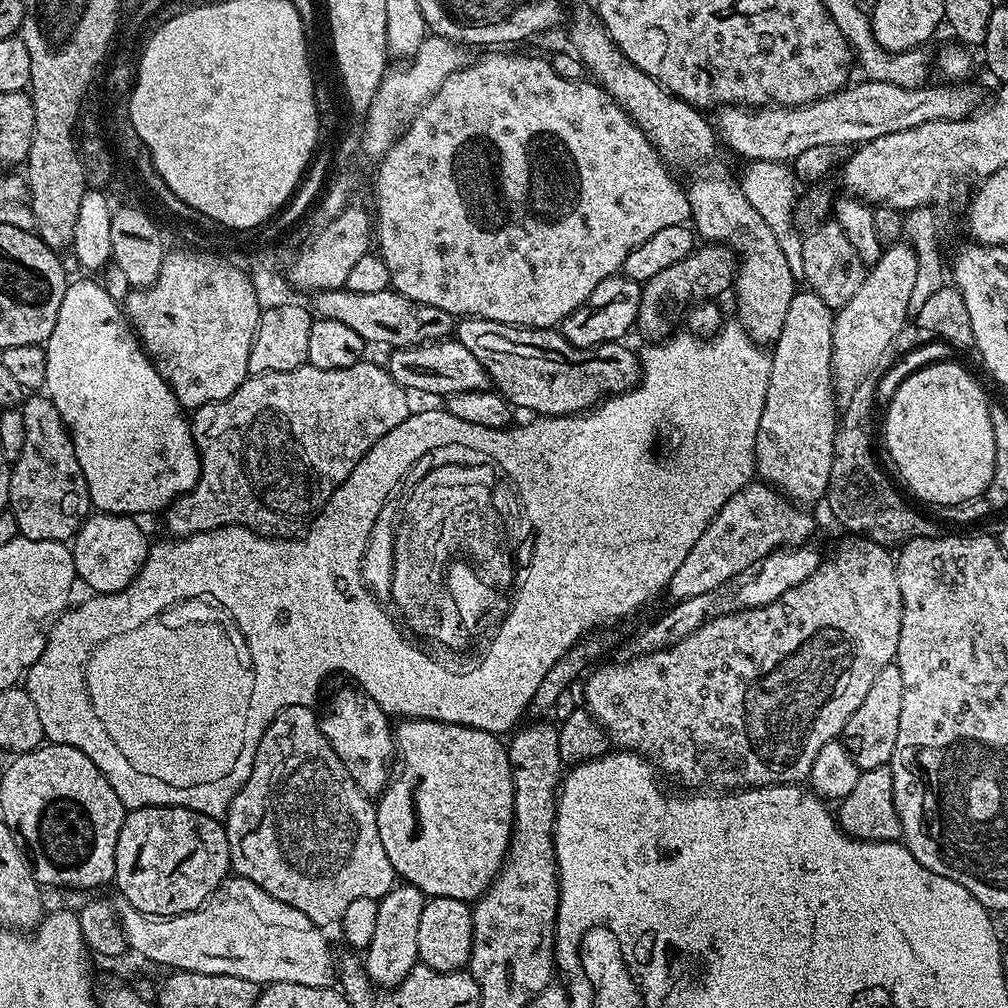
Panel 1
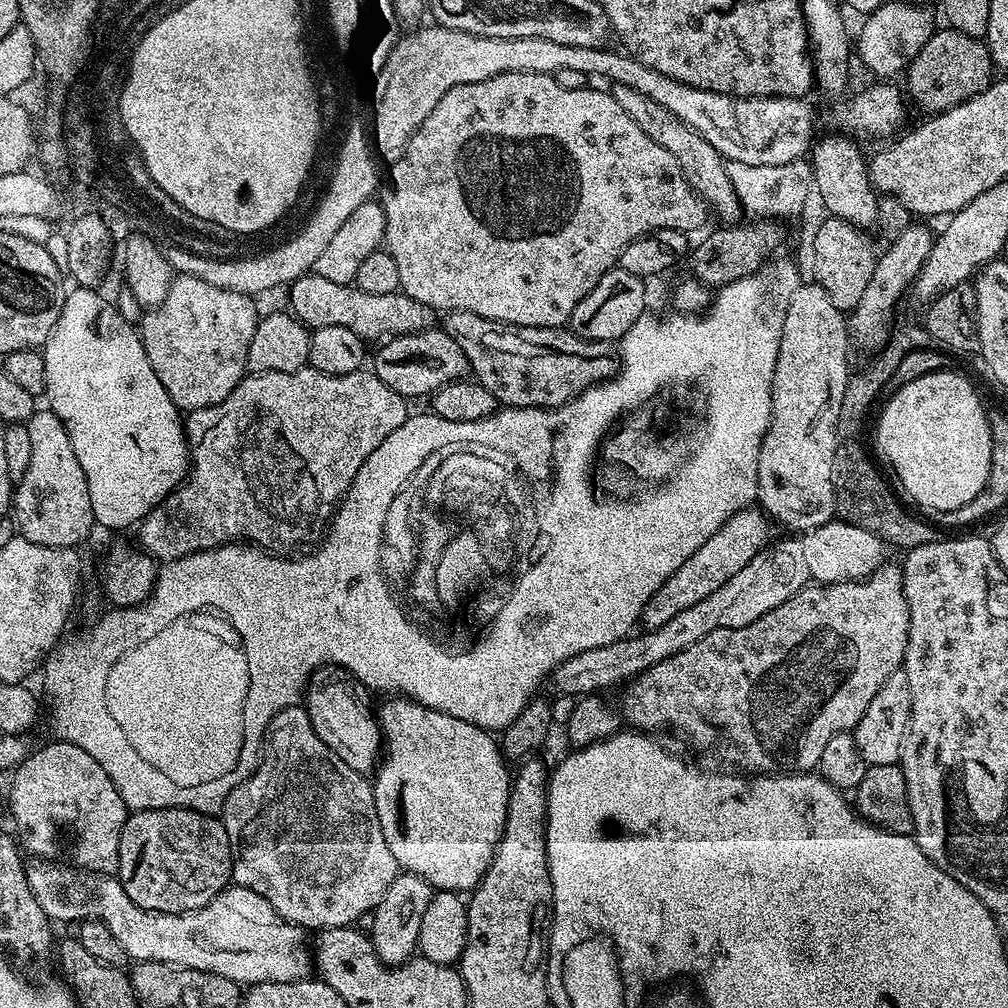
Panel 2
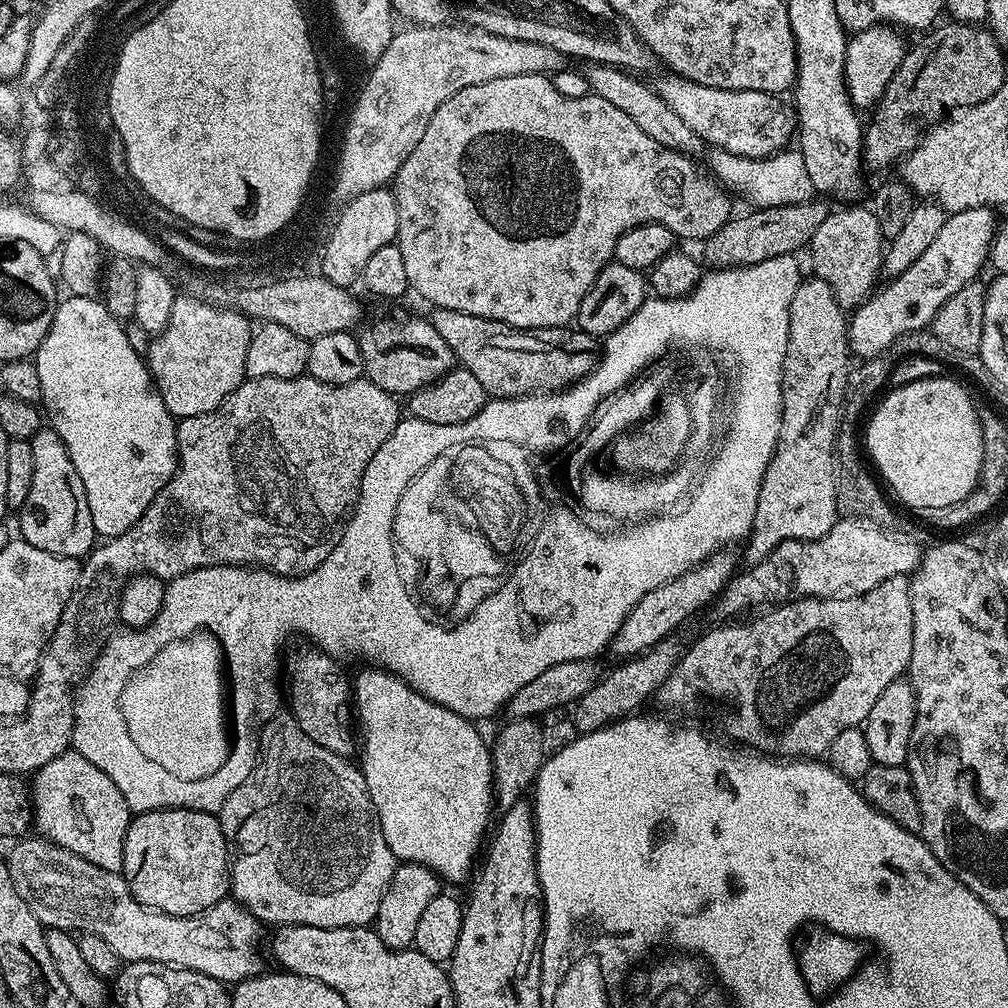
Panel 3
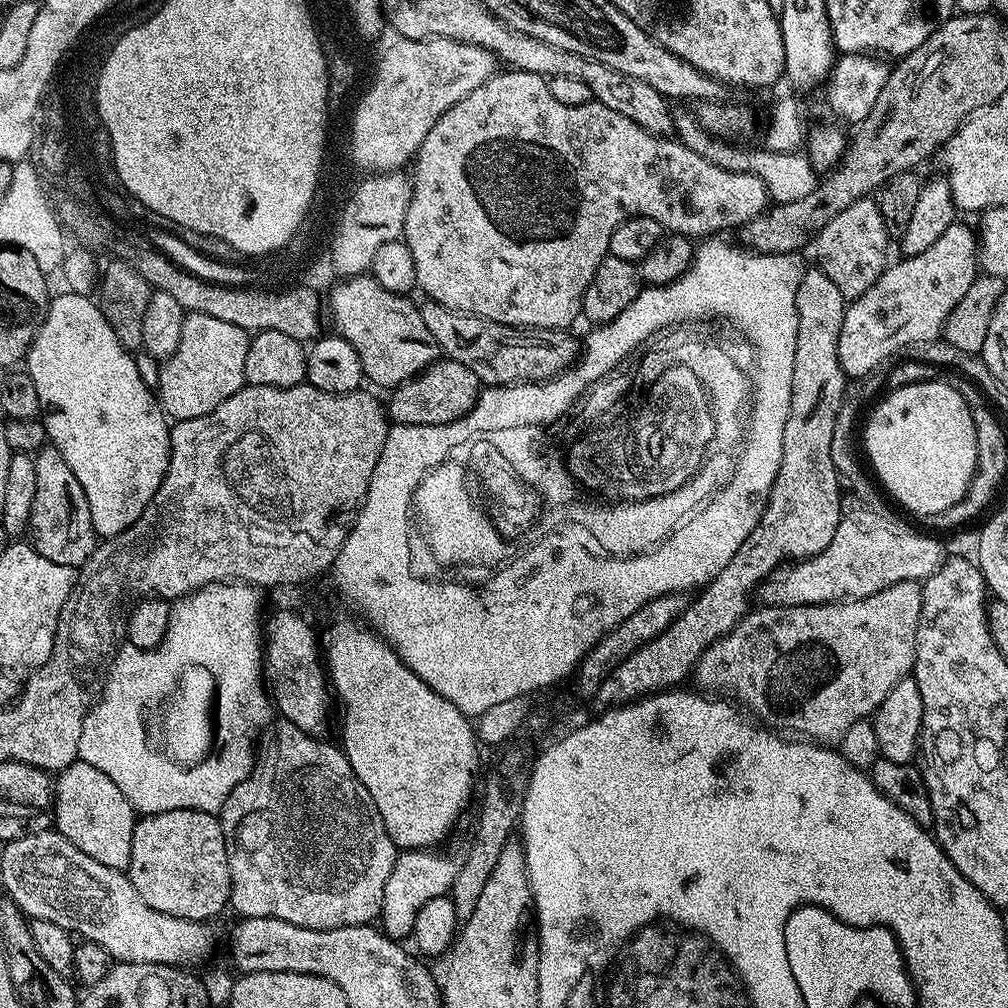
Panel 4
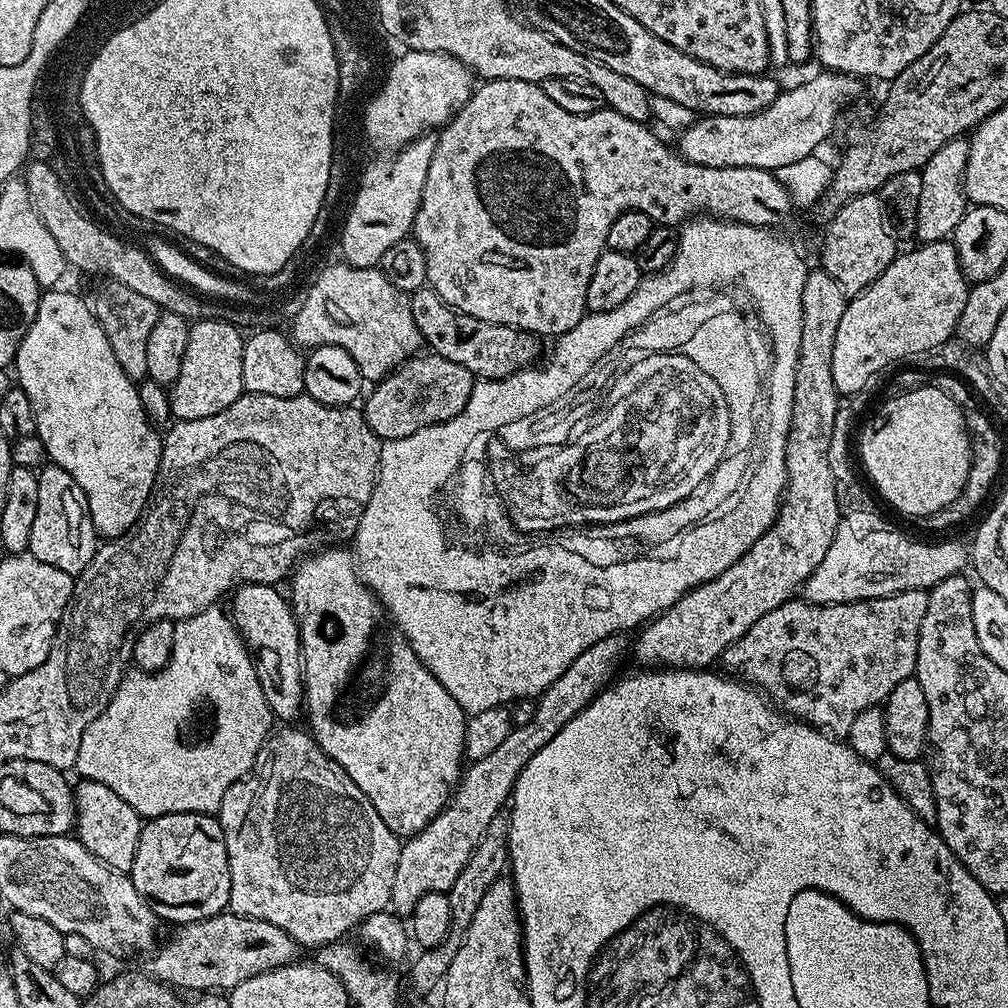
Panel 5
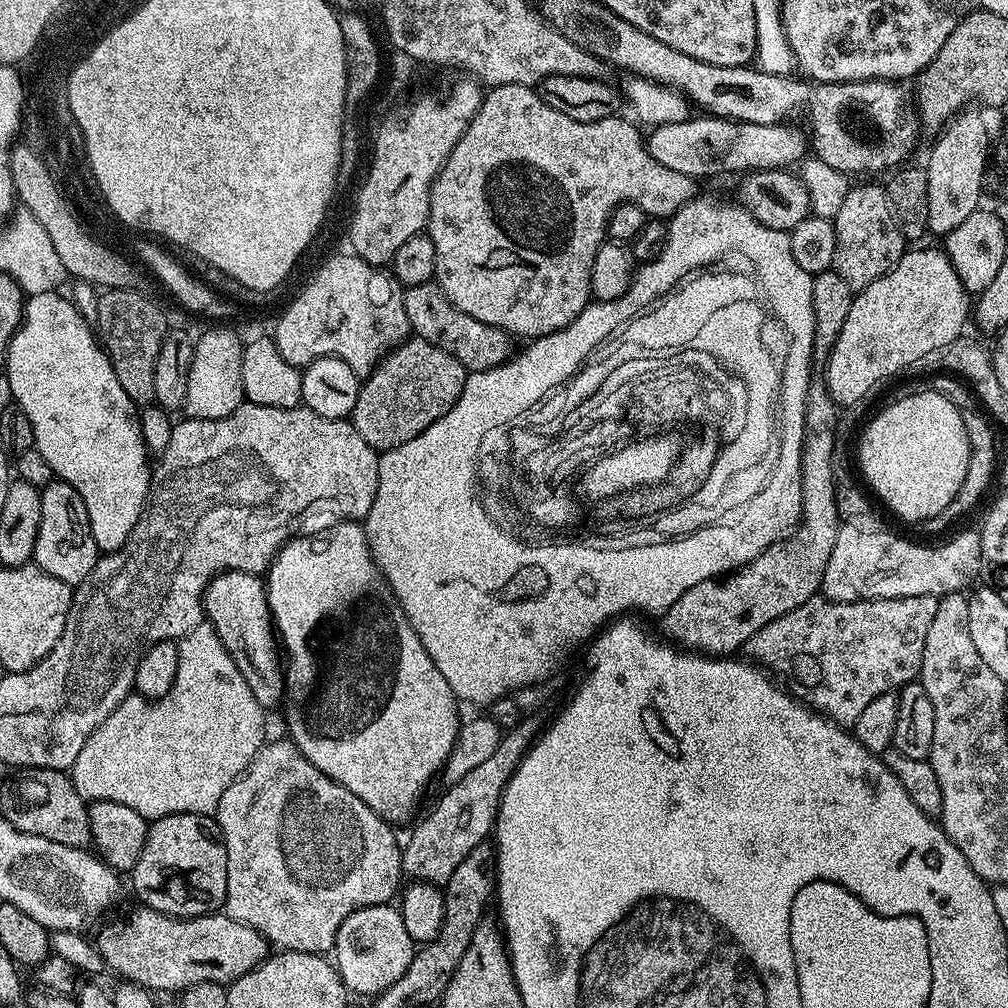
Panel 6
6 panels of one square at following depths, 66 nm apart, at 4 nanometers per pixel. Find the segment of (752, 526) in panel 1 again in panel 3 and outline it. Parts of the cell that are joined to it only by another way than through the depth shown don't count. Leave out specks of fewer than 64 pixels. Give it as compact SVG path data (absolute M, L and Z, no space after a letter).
M728 550L714 552L686 574L658 586L658 590L650 590L650 594L645 594L639 600L638 606L634 606L634 610L626 614L626 622L622 622L618 634L614 634L610 652L620 656L616 658L639 656L655 648L660 640L669 639L675 633L672 631L682 627L699 608L706 607L708 603L709 607L734 575L730 553Z

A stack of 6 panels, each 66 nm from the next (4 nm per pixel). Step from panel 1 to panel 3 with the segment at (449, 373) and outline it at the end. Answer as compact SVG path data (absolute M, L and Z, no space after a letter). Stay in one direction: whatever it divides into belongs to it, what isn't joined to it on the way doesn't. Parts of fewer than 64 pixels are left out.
M431 319L376 320L364 333L359 333L364 376L382 386L391 396L407 397L420 388L442 378L456 364L456 355L446 346L442 334L434 330Z

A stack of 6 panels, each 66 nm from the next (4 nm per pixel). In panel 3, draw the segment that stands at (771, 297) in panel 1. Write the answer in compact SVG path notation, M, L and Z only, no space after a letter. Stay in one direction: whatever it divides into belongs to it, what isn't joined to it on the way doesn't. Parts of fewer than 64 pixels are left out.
M591 65L589 69L585 71L589 89L596 96L605 98L606 102L613 103L618 110L625 111L650 138L654 139L654 142L684 155L698 156L705 151L704 140L698 138L690 130L690 126L683 122L682 118L678 117L678 114L662 101L662 98L658 97L649 83L644 84L638 81L641 79L612 65Z

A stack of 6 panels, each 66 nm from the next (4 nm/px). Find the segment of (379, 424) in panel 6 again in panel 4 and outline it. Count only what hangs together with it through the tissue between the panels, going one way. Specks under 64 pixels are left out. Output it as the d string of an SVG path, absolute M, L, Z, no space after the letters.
M441 358L424 369L419 376L415 376L413 380L391 389L389 396L392 397L386 400L386 415L392 424L414 426L449 424L462 418L475 406L481 391L482 385L474 370L462 366L462 362Z

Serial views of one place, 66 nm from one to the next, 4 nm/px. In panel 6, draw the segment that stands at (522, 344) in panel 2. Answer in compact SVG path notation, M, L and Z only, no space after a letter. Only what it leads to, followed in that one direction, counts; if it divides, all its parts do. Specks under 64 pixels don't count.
M435 282L404 288L404 305L412 332L419 339L430 342L446 350L446 354L458 358L458 362L462 362L462 366L469 372L490 370L494 366L503 364L509 356L513 355L514 340L509 333L486 322L478 322L478 318L470 318L470 314L455 308L450 298L446 298L444 291Z

